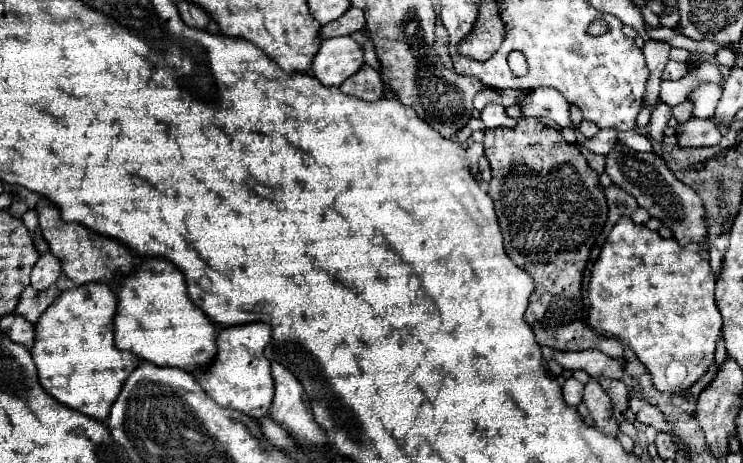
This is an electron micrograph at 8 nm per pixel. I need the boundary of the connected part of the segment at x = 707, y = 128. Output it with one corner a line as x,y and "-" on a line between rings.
692,119
678,125
678,145
680,147
708,147
718,145
722,139
720,129
708,119

